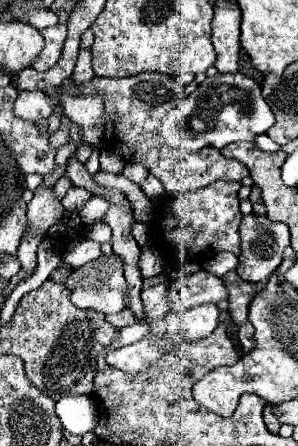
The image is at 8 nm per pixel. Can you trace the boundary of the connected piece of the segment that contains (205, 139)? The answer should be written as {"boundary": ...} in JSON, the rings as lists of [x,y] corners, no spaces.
{"boundary":[[[216,74],[200,82],[196,92],[186,96],[164,120],[160,132],[170,138],[172,148],[184,148],[198,152],[206,146],[224,148],[226,144],[240,140],[254,140],[258,134],[266,134],[274,124],[274,114],[262,98],[256,80],[244,74]]]}

